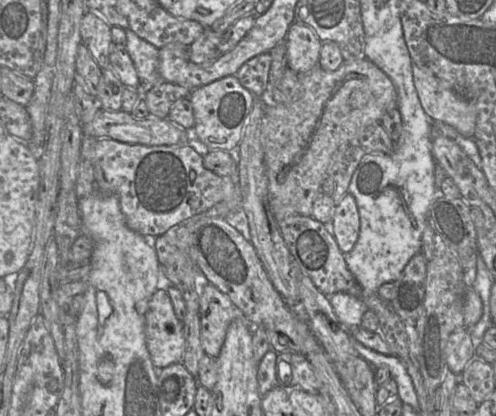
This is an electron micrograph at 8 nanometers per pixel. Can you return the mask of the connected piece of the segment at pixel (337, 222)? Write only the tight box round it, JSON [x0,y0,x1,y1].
[332,194,360,253]

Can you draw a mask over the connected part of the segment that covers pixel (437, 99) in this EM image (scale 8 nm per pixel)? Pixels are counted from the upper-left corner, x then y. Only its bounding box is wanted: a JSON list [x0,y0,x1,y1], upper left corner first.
[412,63,477,138]

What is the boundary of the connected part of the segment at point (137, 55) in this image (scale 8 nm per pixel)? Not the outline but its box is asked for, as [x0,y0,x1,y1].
[124,30,165,89]

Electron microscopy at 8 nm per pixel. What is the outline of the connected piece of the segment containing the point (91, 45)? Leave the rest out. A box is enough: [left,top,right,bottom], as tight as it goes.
[81,10,111,68]

